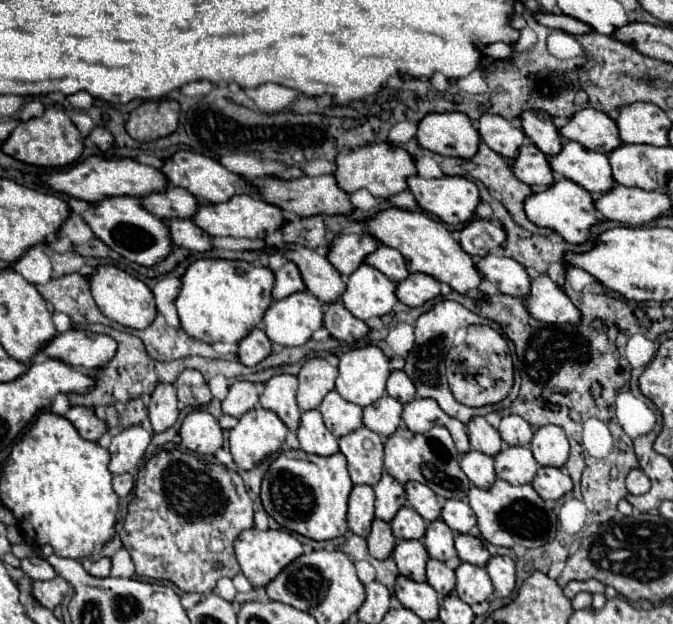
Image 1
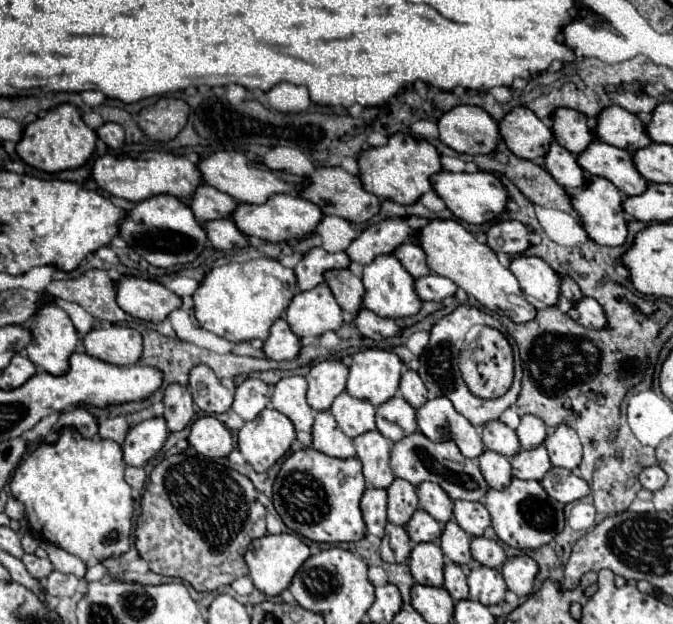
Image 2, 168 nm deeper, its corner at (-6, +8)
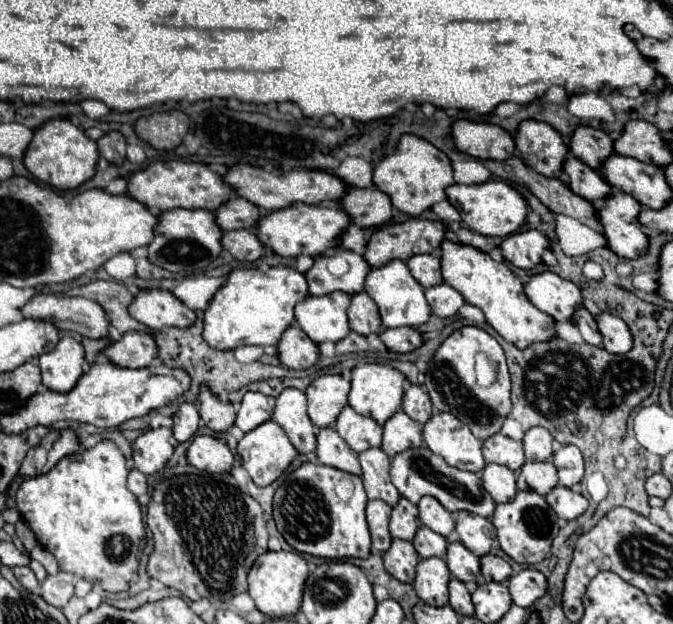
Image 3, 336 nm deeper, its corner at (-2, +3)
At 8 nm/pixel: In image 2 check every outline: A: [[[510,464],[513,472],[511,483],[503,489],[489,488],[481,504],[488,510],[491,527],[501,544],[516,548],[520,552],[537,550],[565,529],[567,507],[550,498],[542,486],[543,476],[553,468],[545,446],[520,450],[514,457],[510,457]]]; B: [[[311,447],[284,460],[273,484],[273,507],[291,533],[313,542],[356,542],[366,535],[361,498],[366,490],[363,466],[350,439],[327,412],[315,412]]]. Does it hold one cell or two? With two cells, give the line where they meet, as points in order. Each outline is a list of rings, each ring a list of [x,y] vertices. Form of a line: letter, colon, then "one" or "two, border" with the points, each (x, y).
A: two, border (513, 478), (536, 479), (540, 482)
B: two, border (311, 447), (331, 457), (356, 457)

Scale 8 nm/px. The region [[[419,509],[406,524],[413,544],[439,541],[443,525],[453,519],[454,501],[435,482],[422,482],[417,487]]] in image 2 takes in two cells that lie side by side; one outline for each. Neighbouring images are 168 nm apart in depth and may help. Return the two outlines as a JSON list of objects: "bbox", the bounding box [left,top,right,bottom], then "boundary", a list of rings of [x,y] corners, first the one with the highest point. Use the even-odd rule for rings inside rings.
[{"bbox":[417,482,454,524],"boundary":[[[422,482],[417,487],[417,495],[419,499],[419,509],[430,514],[434,520],[447,524],[453,519],[454,501],[450,496],[443,492],[435,482]]]},{"bbox":[406,509,443,544],"boundary":[[[418,509],[406,524],[406,532],[413,544],[439,541],[442,537],[443,524],[434,520],[430,514]]]}]

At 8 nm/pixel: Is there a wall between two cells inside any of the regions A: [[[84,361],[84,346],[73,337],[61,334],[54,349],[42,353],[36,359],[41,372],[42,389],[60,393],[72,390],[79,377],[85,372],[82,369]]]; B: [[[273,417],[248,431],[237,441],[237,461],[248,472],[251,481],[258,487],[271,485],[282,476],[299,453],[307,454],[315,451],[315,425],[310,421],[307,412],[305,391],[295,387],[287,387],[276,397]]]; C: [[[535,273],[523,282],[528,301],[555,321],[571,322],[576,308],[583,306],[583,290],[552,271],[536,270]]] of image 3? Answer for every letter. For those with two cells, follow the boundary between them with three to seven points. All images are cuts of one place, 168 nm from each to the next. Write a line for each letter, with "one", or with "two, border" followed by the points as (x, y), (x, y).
A: one
B: two, border (271, 419), (284, 431), (291, 444), (299, 452)
C: one

